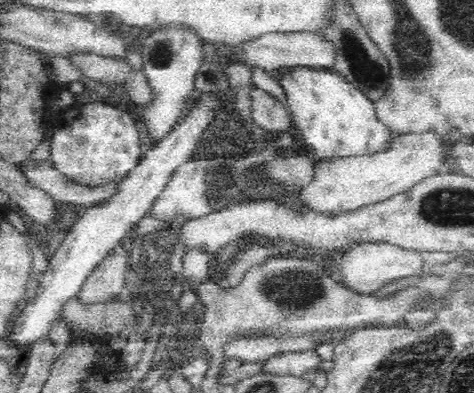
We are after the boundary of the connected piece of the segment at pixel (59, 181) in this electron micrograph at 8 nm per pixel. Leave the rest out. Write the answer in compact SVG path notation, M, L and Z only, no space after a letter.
M50 158L46 160L23 160L18 165L27 176L29 184L46 191L54 200L85 205L90 208L113 197L120 182L113 181L105 185L81 185L71 181L64 173L57 171Z

